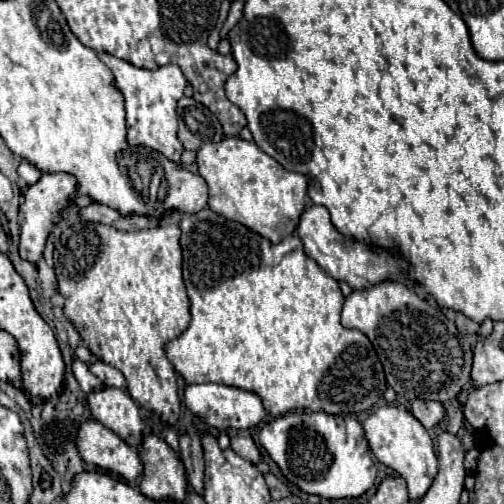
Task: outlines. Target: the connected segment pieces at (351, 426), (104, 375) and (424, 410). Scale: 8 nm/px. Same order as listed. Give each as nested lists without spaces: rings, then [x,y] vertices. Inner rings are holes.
[[[294,411],[266,423],[260,431],[260,445],[278,463],[288,481],[312,495],[326,499],[360,497],[376,479],[364,429],[352,415]]]
[[[98,359],[98,361],[90,363],[88,369],[90,369],[90,373],[96,375],[104,385],[108,385],[108,387],[118,387],[118,389],[126,389],[124,375],[122,375],[118,369],[114,369],[112,365],[108,365],[108,363],[104,363],[104,361]]]
[[[416,399],[416,401],[412,403],[412,413],[414,413],[414,417],[416,417],[426,429],[434,427],[436,423],[440,423],[440,421],[444,419],[444,407],[442,407],[442,403],[438,403],[438,401],[422,401],[422,399]]]

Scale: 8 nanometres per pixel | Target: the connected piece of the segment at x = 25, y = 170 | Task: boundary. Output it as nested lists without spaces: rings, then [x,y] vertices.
[[[22,161],[22,163],[20,163],[20,167],[18,167],[18,177],[20,177],[26,185],[36,183],[36,181],[40,179],[40,175],[42,175],[42,171],[40,171],[40,169],[36,169],[34,165],[30,165],[28,161]]]

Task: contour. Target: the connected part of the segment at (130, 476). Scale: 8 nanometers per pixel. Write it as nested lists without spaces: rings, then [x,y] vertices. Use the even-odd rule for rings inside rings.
[[[84,419],[82,427],[78,427],[78,453],[84,463],[118,473],[128,481],[136,481],[142,475],[142,461],[136,449],[94,419]]]

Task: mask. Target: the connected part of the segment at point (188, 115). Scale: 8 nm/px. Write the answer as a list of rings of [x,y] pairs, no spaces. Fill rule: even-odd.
[[[192,97],[178,101],[178,139],[184,149],[196,151],[202,143],[220,141],[224,137],[216,115]]]

